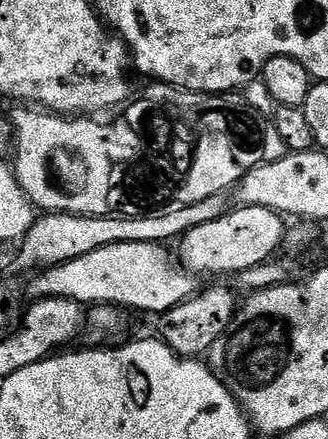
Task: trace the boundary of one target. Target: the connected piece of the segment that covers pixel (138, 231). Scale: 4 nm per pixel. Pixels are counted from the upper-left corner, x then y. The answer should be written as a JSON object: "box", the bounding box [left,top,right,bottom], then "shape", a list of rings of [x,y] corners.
{"box":[18,195,228,272],"shape":[[[221,195],[208,197],[194,205],[175,207],[166,214],[155,214],[146,218],[124,218],[107,216],[105,218],[89,218],[83,214],[43,213],[35,217],[34,223],[26,237],[21,239],[22,251],[18,254],[18,262],[30,272],[38,272],[47,266],[59,266],[68,260],[76,260],[76,256],[84,256],[88,252],[96,252],[96,248],[104,248],[108,244],[120,243],[167,243],[168,240],[179,239],[187,231],[200,224],[211,223],[228,212],[228,205]]]}

